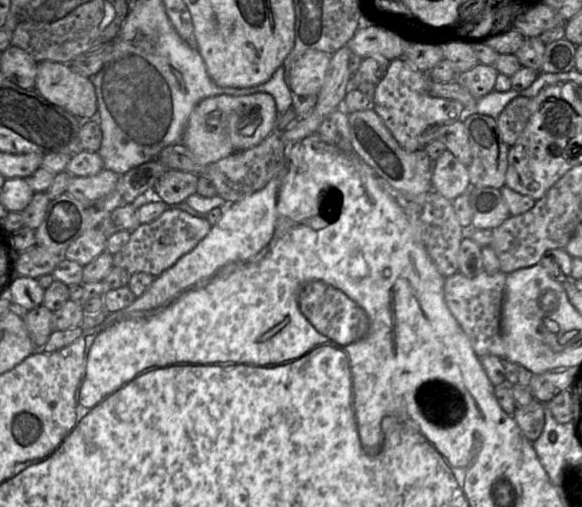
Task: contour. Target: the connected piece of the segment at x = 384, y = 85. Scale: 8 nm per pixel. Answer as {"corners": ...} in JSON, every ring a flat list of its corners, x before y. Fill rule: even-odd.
{"corners":[[404,58,391,60,384,78,376,85,373,110,398,144,409,153,419,148,420,135,431,125,452,124,460,119,464,106,455,100,428,95,429,77]]}

